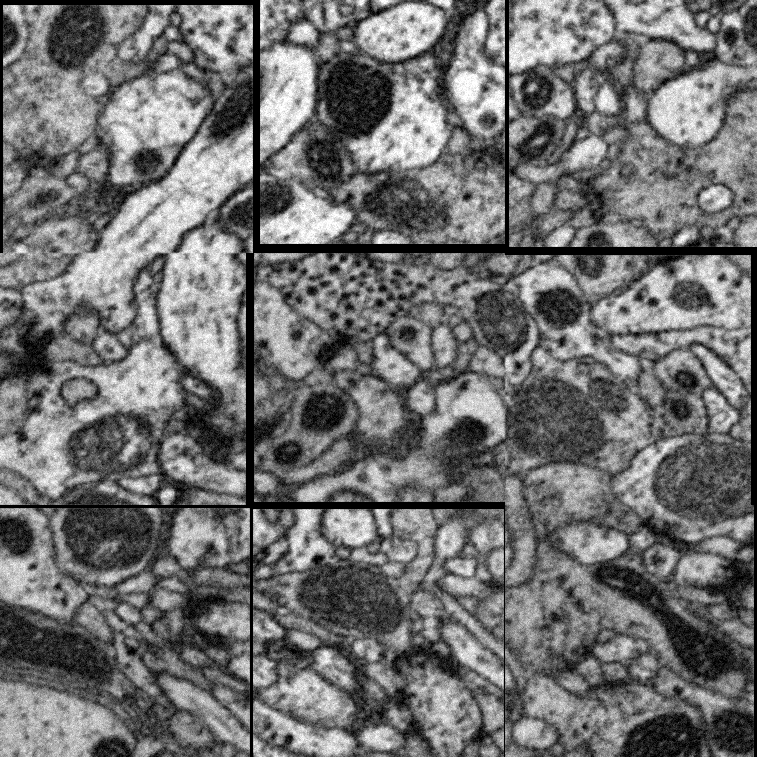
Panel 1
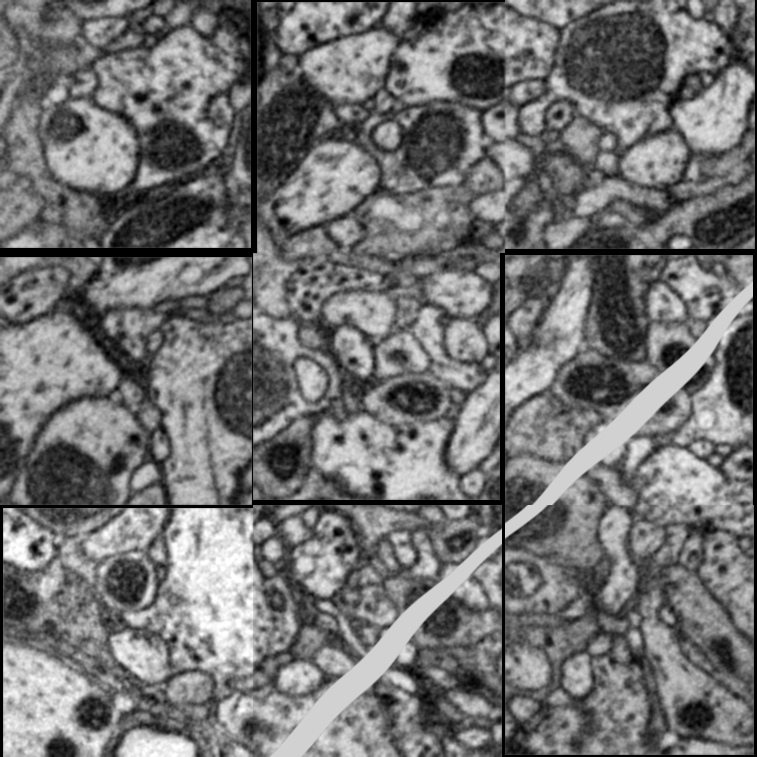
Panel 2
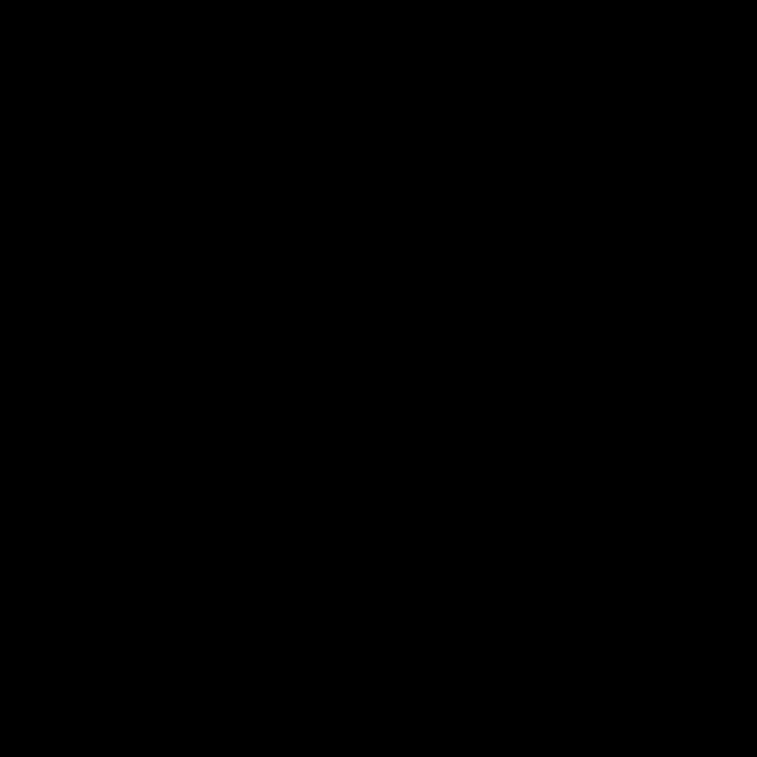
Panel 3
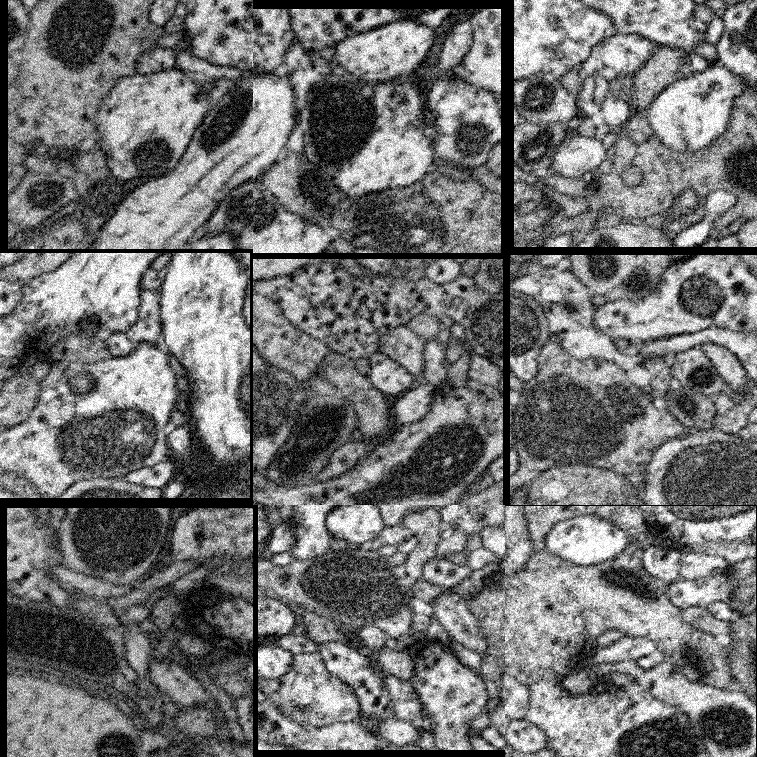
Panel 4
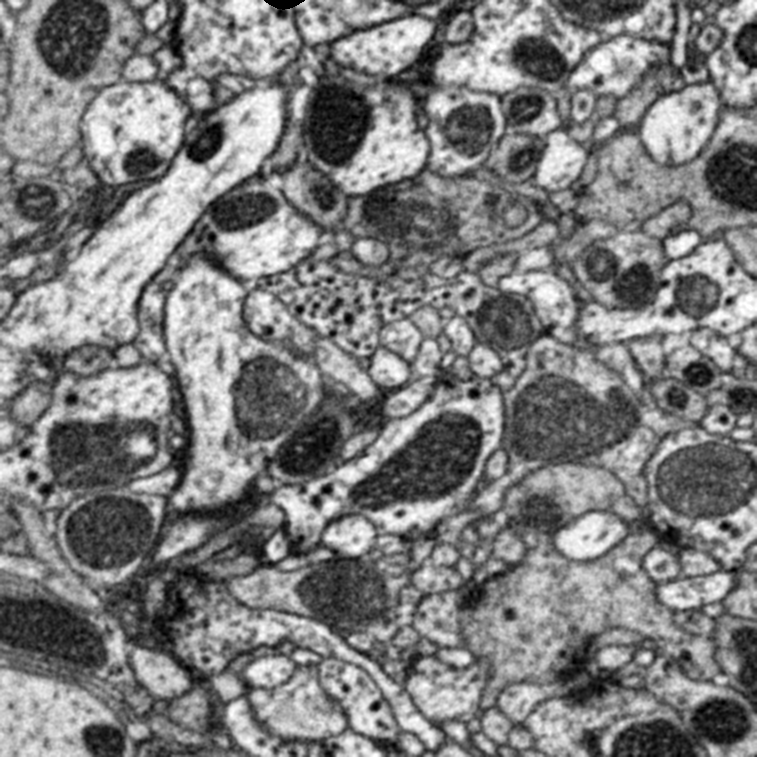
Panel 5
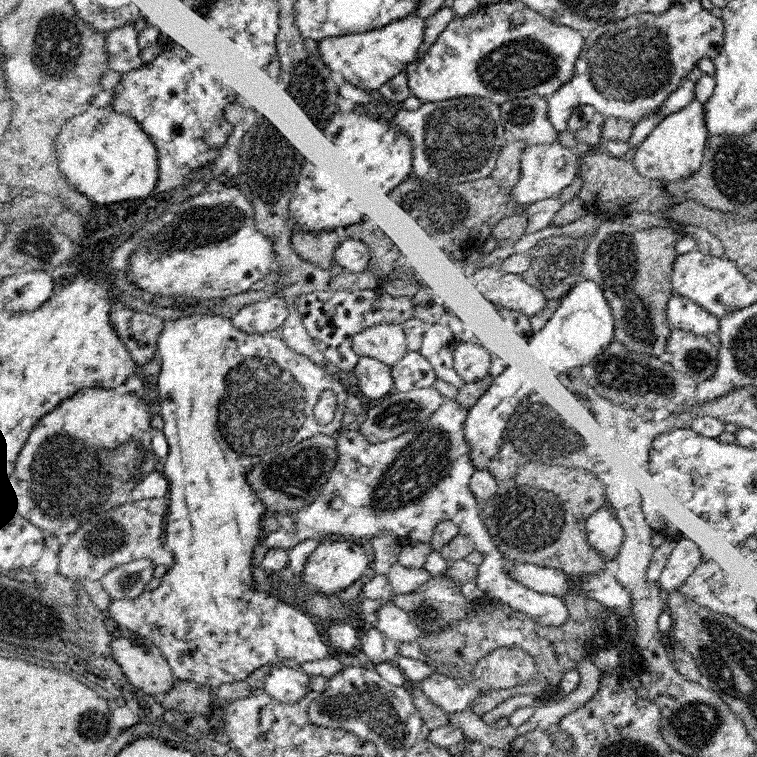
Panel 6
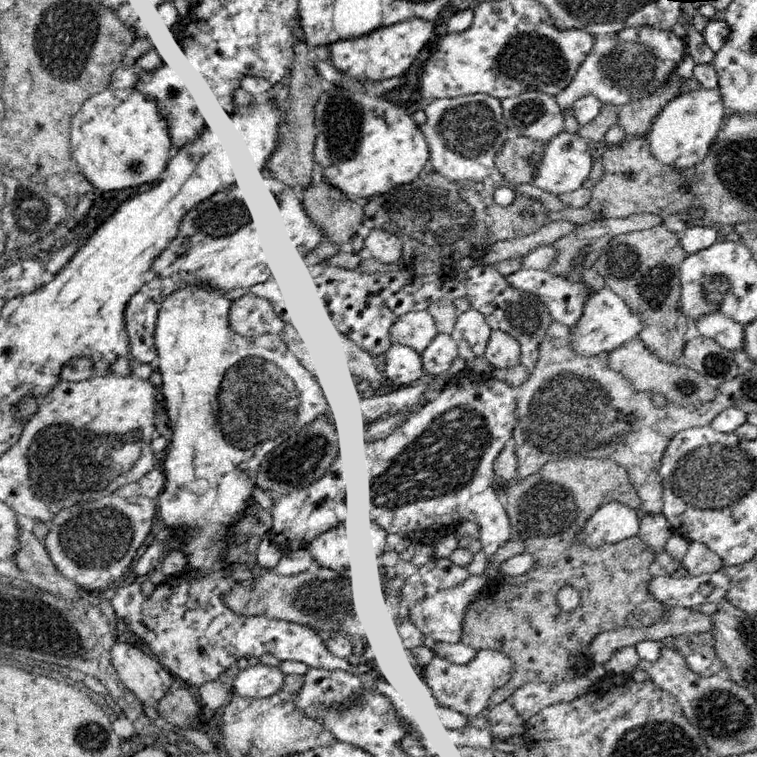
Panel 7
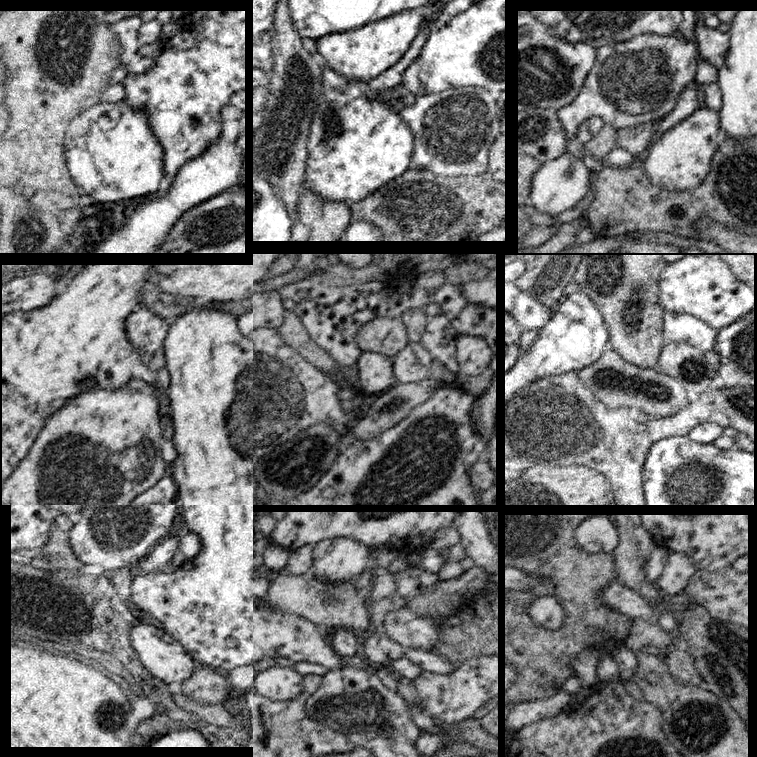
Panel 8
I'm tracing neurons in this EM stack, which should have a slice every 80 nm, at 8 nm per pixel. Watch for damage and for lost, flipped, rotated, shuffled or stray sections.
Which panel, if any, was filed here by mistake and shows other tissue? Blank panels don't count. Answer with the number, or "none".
none

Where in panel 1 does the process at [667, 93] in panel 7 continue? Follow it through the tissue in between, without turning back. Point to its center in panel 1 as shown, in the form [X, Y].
[659, 61]

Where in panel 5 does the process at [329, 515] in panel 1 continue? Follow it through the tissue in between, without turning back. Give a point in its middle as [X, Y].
[352, 538]

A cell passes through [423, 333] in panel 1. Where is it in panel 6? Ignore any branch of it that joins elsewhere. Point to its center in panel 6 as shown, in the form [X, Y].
[386, 342]

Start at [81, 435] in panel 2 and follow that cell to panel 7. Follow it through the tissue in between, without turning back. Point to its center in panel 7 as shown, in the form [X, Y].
[89, 439]

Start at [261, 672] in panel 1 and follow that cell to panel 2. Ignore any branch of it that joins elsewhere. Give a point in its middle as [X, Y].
[299, 678]

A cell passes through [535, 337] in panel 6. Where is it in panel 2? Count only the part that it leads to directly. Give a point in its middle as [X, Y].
[561, 334]

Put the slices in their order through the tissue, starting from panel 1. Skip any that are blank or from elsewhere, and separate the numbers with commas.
1, 4, 5, 7, 8, 6, 2

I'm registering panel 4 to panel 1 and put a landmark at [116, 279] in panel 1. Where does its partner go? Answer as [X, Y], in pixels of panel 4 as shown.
[120, 271]

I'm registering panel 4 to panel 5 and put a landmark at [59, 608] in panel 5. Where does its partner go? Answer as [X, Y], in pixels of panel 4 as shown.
[65, 610]

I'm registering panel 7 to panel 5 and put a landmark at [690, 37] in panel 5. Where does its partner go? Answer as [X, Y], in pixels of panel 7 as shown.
[698, 34]

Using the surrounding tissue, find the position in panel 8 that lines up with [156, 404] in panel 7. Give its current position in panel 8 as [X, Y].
[167, 412]

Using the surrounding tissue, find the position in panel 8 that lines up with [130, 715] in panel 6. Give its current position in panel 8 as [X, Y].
[145, 701]

